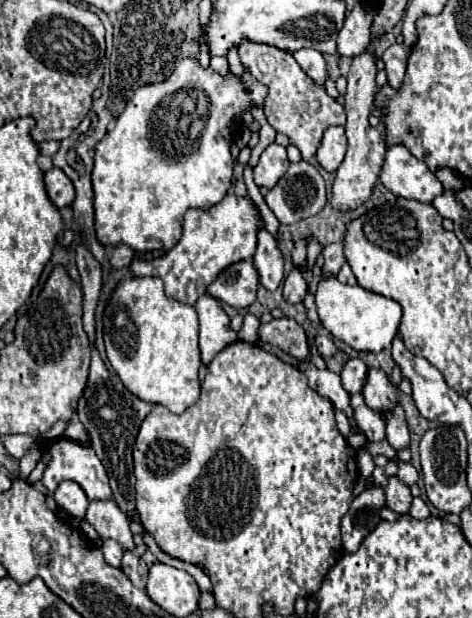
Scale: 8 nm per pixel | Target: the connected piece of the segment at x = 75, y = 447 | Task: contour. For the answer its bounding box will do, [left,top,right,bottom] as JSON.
[41,436,111,500]

